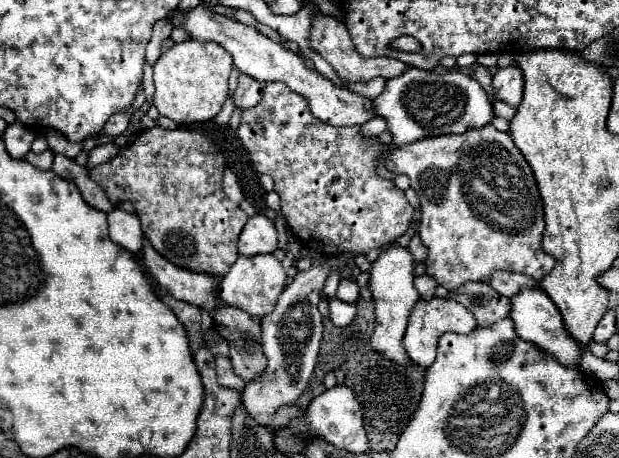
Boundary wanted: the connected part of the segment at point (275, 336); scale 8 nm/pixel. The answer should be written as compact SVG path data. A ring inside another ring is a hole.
M343 253L335 259L327 259L323 265L311 267L309 271L299 271L293 283L287 285L279 295L275 311L261 317L261 345L267 357L267 367L261 377L247 381L243 389L243 407L255 423L269 427L277 417L277 411L285 405L293 405L305 391L317 363L319 343L323 335L323 319L317 311L323 283L331 269L341 269L351 259L351 253Z

